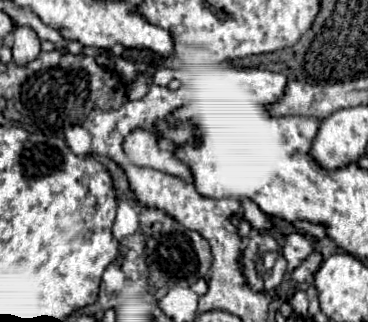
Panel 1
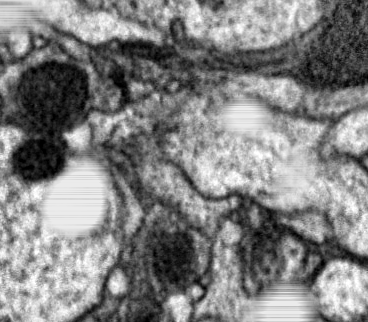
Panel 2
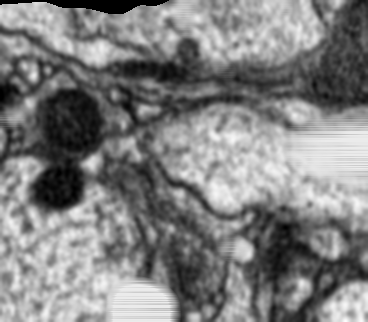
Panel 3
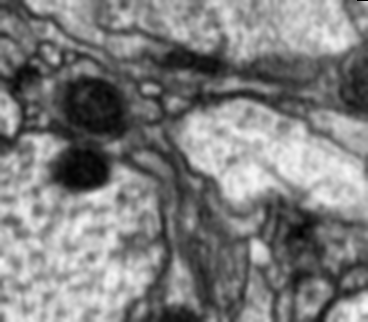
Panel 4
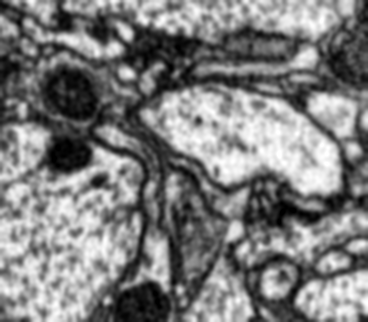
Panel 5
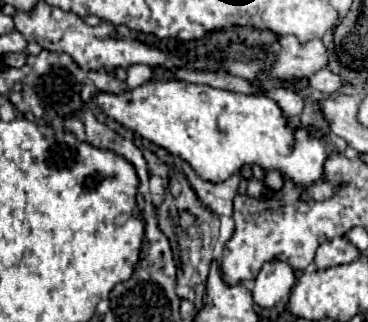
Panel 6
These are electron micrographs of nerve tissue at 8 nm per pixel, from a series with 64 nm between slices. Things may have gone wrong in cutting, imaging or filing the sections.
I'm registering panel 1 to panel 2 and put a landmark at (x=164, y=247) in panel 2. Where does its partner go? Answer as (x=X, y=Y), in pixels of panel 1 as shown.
(x=163, y=247)

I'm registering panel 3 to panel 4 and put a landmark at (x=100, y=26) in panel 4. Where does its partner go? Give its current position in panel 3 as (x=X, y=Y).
(x=69, y=36)

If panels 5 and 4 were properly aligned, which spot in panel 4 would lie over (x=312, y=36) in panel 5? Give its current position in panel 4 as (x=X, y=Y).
(x=334, y=57)

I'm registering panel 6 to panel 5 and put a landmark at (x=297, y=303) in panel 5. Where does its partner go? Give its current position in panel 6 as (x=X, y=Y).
(x=296, y=301)

